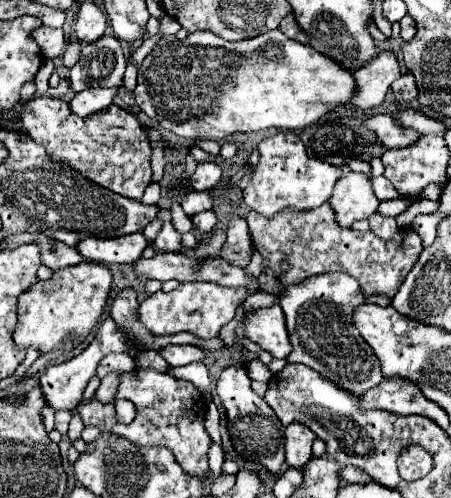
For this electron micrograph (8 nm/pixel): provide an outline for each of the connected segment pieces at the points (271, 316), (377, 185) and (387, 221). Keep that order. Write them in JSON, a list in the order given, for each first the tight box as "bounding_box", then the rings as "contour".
[{"bounding_box":[244,304,292,358],"contour":[[[278,304],[270,308],[250,308],[244,318],[244,334],[274,358],[286,358],[292,350]]]},{"bounding_box":[372,176,398,200],"contour":[[[384,176],[372,178],[372,188],[374,188],[374,194],[378,200],[390,200],[390,198],[398,196],[396,190],[392,190],[392,184]]]},{"bounding_box":[368,214,398,242],"contour":[[[372,214],[372,218],[368,218],[370,222],[370,230],[384,242],[390,242],[394,238],[394,234],[398,232],[396,220],[394,218],[386,218],[380,214]]]}]

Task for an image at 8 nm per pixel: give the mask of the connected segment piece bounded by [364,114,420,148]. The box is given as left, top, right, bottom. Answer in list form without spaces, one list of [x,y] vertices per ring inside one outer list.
[[[392,114],[372,116],[364,122],[364,126],[368,126],[374,134],[378,134],[378,138],[386,148],[406,148],[420,138],[416,130],[400,126]]]

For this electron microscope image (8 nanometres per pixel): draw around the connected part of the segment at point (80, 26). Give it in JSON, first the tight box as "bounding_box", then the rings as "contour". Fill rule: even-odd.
{"bounding_box":[76,2,106,44],"contour":[[[82,2],[76,18],[76,36],[82,44],[90,44],[104,36],[106,14],[92,2]]]}

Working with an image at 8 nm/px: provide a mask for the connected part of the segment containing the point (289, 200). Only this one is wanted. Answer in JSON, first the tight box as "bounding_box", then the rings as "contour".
{"bounding_box":[242,132,340,218],"contour":[[[280,132],[258,146],[260,152],[260,162],[254,168],[254,174],[248,182],[248,186],[242,190],[244,202],[250,210],[272,218],[276,212],[284,208],[294,208],[294,210],[312,210],[322,206],[340,178],[340,168],[328,164],[328,162],[318,162],[316,158],[310,158],[304,152],[304,144],[300,142],[298,134],[294,132]]]}

